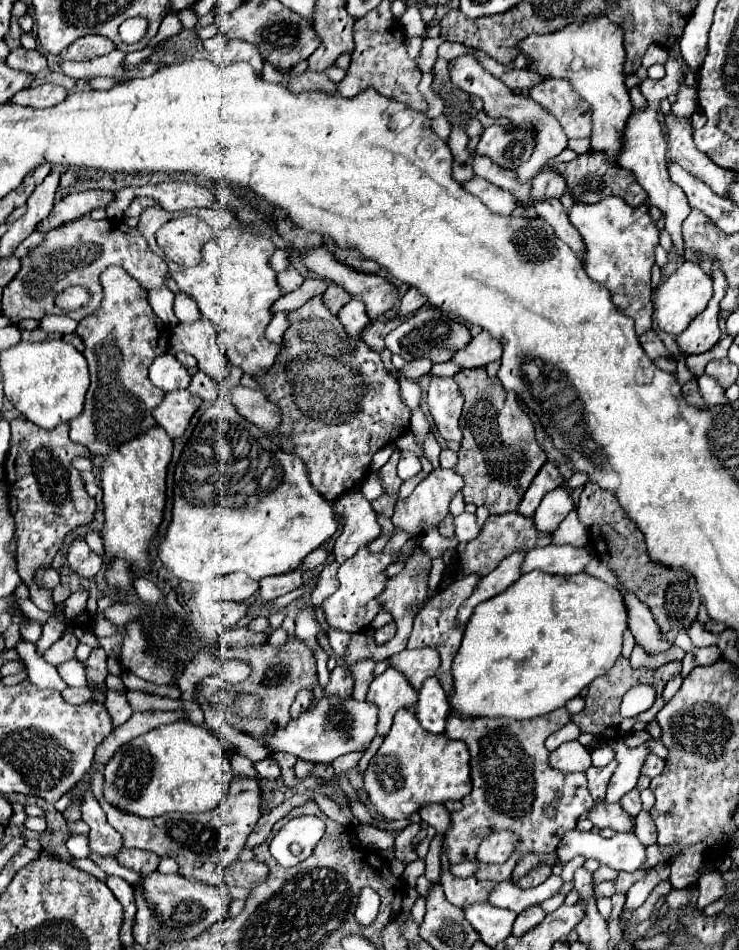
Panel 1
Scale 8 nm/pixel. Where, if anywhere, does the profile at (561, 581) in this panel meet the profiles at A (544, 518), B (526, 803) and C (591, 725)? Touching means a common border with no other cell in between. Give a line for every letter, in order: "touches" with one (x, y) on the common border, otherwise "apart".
A: apart
B: touches (505, 717)
C: touches (606, 671)

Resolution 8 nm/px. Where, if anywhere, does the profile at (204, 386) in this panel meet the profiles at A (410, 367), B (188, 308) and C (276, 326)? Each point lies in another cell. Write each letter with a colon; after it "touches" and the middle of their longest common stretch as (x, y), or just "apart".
A: apart
B: apart
C: apart

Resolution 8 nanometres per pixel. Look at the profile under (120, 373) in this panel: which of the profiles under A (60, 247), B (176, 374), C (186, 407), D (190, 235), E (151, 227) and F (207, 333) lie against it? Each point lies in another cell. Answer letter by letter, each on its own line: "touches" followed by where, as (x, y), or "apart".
A: touches (103, 290)
B: touches (150, 378)
C: touches (155, 408)
D: apart
E: apart
F: touches (169, 340)

